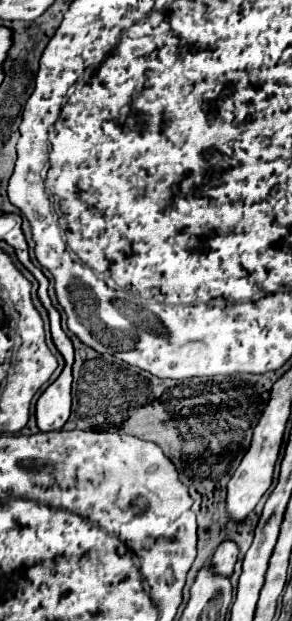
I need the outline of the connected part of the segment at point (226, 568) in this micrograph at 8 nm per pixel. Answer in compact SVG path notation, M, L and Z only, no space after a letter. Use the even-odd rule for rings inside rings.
M231 541L221 543L209 561L211 569L215 569L215 573L219 573L221 577L231 577L235 561L237 561L237 553L239 553L239 549L235 543L231 543Z

